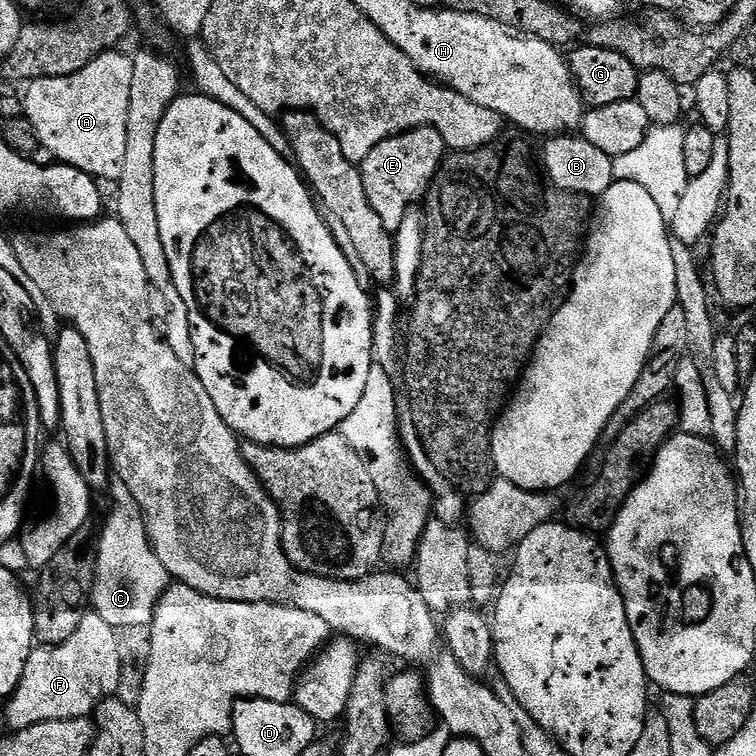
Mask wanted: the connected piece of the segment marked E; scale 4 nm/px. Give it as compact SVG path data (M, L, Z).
M422 126L386 138L386 142L378 142L378 146L374 146L374 150L370 150L370 154L360 163L358 167L370 202L379 205L380 200L384 200L382 215L389 232L395 234L403 216L427 197L428 188L445 155L446 145L442 134L430 126Z

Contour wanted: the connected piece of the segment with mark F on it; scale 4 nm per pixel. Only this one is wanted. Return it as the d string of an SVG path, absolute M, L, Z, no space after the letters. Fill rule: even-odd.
M89 611L82 618L78 630L74 630L74 634L66 638L66 642L33 647L16 691L3 705L9 729L21 732L38 722L88 718L95 713L101 701L115 697L120 688L120 640L116 636L119 636L117 629L110 627L97 612Z

